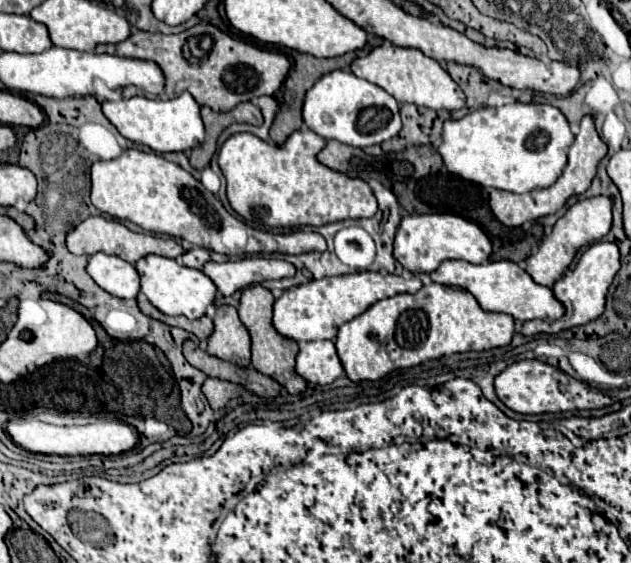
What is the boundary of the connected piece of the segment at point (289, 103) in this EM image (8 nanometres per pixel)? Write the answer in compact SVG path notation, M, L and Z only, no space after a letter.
M293 51L291 57L293 57L293 69L291 69L291 73L289 73L285 85L283 85L281 109L277 109L277 117L275 117L275 121L273 121L273 125L271 125L271 131L269 131L271 141L275 141L275 143L279 143L279 145L281 145L295 129L299 129L299 127L303 125L301 105L303 105L303 97L305 97L307 89L309 89L321 75L331 73L331 71L335 71L335 69L347 69L347 67L351 65L351 61L353 61L357 55L355 55L355 53L345 53L345 55L333 57L333 59L317 59L317 57L313 57L313 55L305 55L305 53Z

